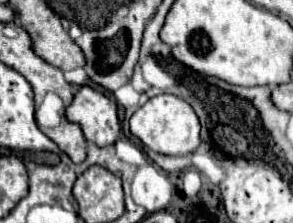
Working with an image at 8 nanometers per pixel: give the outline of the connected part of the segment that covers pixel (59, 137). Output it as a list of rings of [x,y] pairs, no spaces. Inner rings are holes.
[[[61,120],[59,126],[55,128],[41,128],[41,132],[45,136],[49,136],[59,150],[63,150],[75,164],[81,164],[85,160],[85,152],[87,152],[87,140],[83,136],[83,130],[79,124],[73,124],[69,120]]]

